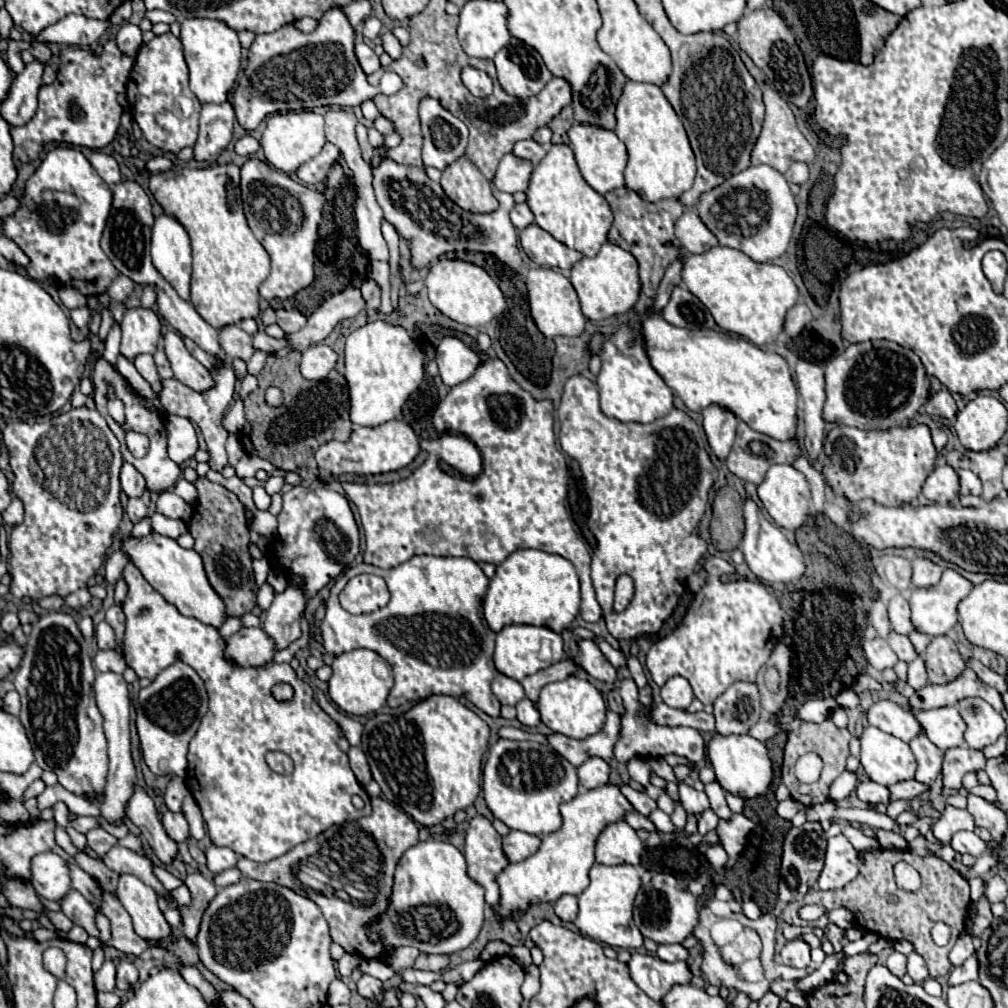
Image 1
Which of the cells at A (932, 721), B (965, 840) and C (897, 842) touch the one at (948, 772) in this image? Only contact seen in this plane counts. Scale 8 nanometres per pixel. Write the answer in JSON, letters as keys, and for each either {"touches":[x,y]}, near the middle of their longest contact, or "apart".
{"A":{"touches":[954,747]},"B":"apart","C":"apart"}

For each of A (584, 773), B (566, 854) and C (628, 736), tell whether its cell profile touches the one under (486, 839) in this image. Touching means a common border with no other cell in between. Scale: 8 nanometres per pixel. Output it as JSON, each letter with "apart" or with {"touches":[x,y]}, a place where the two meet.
{"A":"apart","B":{"touches":[498,886]},"C":"apart"}

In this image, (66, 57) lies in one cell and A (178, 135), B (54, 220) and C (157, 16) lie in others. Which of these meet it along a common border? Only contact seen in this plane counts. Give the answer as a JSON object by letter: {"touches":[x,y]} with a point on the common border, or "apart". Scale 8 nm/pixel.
{"A":{"touches":[129,74]},"B":{"touches":[64,144]},"C":"apart"}

